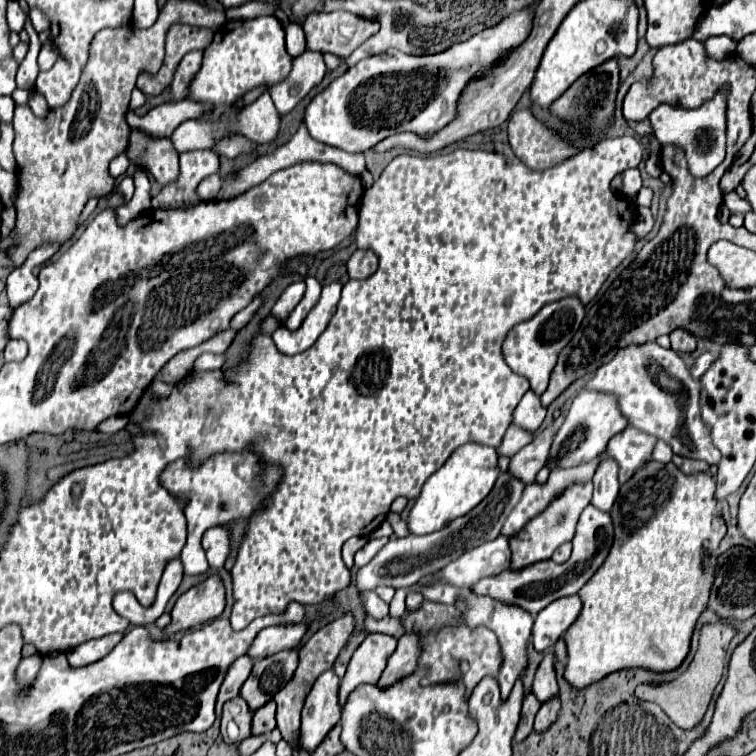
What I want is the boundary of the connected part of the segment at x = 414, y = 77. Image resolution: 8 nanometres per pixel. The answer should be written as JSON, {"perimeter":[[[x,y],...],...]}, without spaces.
{"perimeter":[[[533,8],[515,12],[509,20],[501,20],[501,24],[433,56],[409,56],[389,50],[361,60],[313,96],[305,108],[309,134],[323,144],[347,152],[365,152],[397,132],[431,134],[441,130],[455,116],[457,96],[465,88],[465,82],[481,76],[509,48],[521,44],[529,34],[531,20]]]}

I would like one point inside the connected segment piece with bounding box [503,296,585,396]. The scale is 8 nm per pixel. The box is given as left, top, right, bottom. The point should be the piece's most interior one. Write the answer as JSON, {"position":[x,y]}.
{"position":[531,349]}

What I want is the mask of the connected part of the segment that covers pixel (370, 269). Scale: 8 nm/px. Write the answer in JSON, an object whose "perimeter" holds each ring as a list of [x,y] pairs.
{"perimeter":[[[357,250],[347,260],[349,278],[369,278],[377,270],[377,256],[371,250]]]}

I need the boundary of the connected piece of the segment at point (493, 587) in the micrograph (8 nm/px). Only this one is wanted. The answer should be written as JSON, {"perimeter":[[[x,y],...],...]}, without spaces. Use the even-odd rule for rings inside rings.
{"perimeter":[[[589,504],[581,512],[577,532],[573,538],[573,554],[567,562],[555,564],[553,560],[543,560],[543,562],[529,564],[521,570],[511,568],[511,570],[501,572],[501,576],[491,576],[489,580],[481,580],[481,584],[477,584],[477,588],[473,588],[473,590],[481,592],[481,594],[489,594],[495,600],[505,600],[507,604],[517,604],[517,606],[525,608],[527,612],[531,612],[533,616],[537,616],[537,612],[541,612],[553,600],[557,600],[561,596],[577,594],[583,588],[583,584],[595,574],[595,570],[603,564],[605,556],[609,554],[611,544],[613,544],[611,516],[607,512],[601,512],[593,504]]]}

